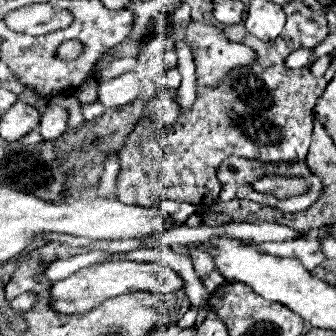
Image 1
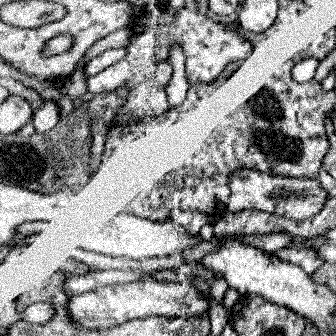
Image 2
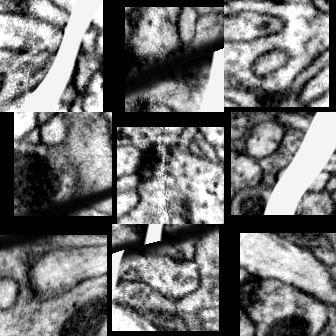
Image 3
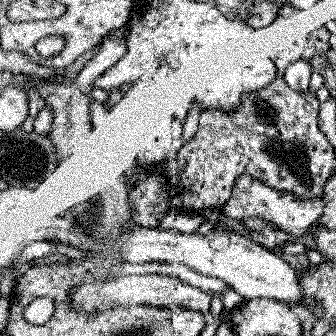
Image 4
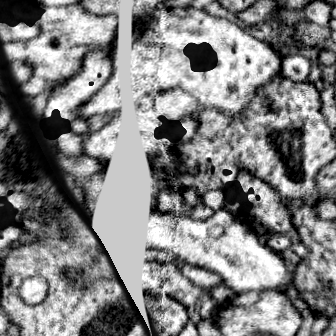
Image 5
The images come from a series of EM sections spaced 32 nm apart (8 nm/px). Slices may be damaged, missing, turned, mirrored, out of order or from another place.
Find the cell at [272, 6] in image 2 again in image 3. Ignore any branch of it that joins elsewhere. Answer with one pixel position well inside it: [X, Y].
[264, 140]

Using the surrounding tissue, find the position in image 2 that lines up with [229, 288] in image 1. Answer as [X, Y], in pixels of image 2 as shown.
[242, 302]

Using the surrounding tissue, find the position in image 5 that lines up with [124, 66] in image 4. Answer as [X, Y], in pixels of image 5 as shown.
[110, 92]

